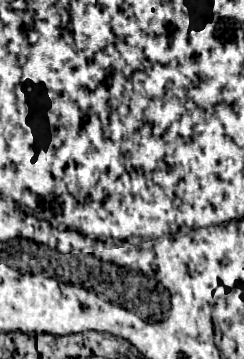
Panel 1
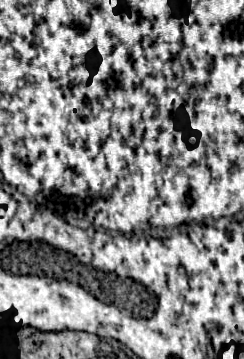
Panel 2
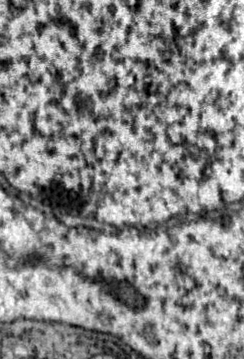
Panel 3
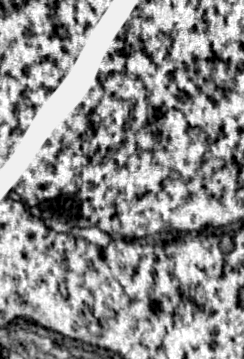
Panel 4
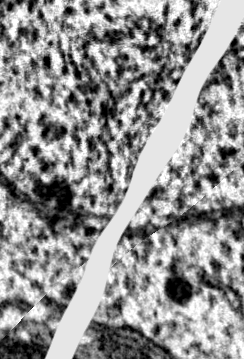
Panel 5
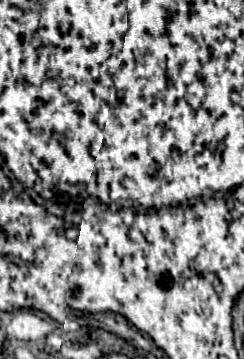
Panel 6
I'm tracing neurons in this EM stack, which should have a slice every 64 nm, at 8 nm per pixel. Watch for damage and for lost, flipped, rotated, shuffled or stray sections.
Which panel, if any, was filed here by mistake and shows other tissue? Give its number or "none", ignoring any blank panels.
none

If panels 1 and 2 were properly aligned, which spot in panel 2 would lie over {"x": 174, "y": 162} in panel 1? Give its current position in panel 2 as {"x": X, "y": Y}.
{"x": 184, "y": 159}

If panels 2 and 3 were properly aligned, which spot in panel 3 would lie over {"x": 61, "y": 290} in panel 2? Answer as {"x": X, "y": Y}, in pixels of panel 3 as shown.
{"x": 56, "y": 289}

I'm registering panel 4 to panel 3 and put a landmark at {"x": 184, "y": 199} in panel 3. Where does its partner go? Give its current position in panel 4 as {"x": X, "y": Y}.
{"x": 183, "y": 217}

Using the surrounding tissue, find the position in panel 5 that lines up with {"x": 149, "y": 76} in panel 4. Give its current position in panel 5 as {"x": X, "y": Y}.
{"x": 136, "y": 62}

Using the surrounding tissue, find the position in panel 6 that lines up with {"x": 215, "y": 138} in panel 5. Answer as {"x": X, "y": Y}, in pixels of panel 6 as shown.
{"x": 213, "y": 117}

